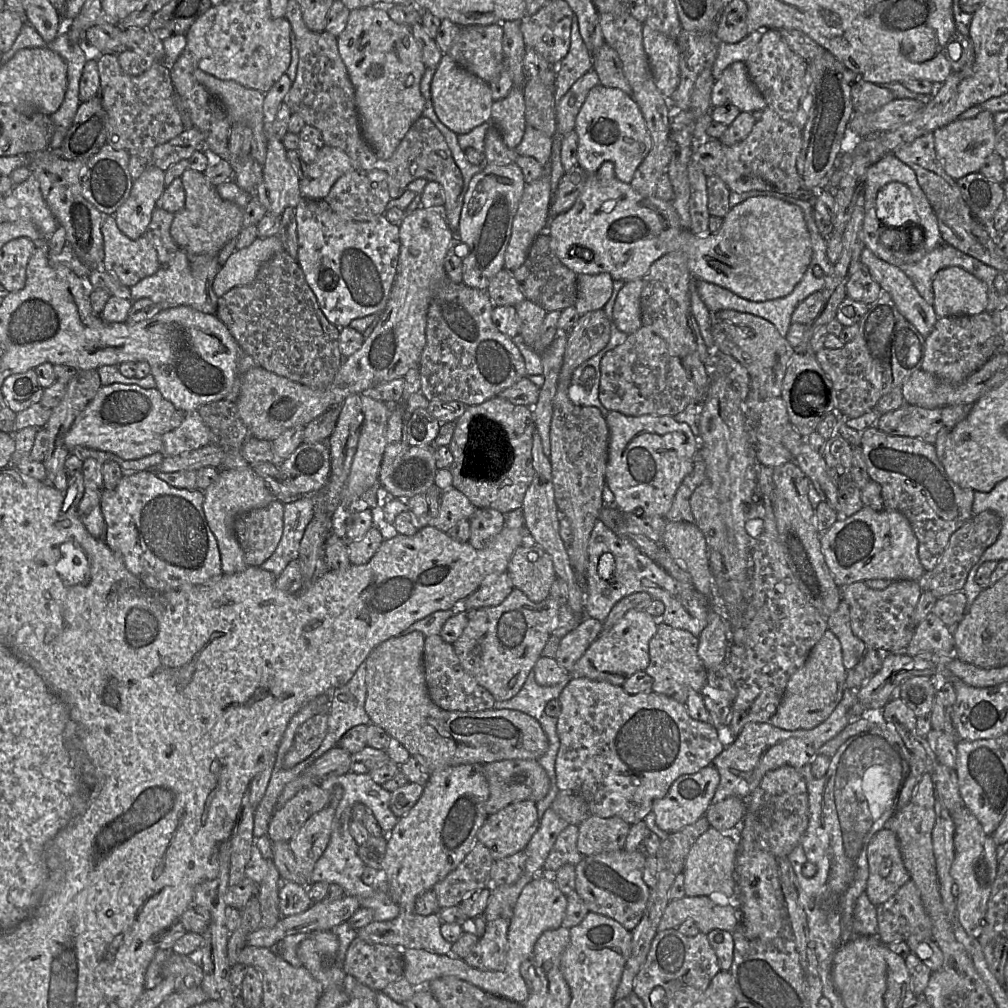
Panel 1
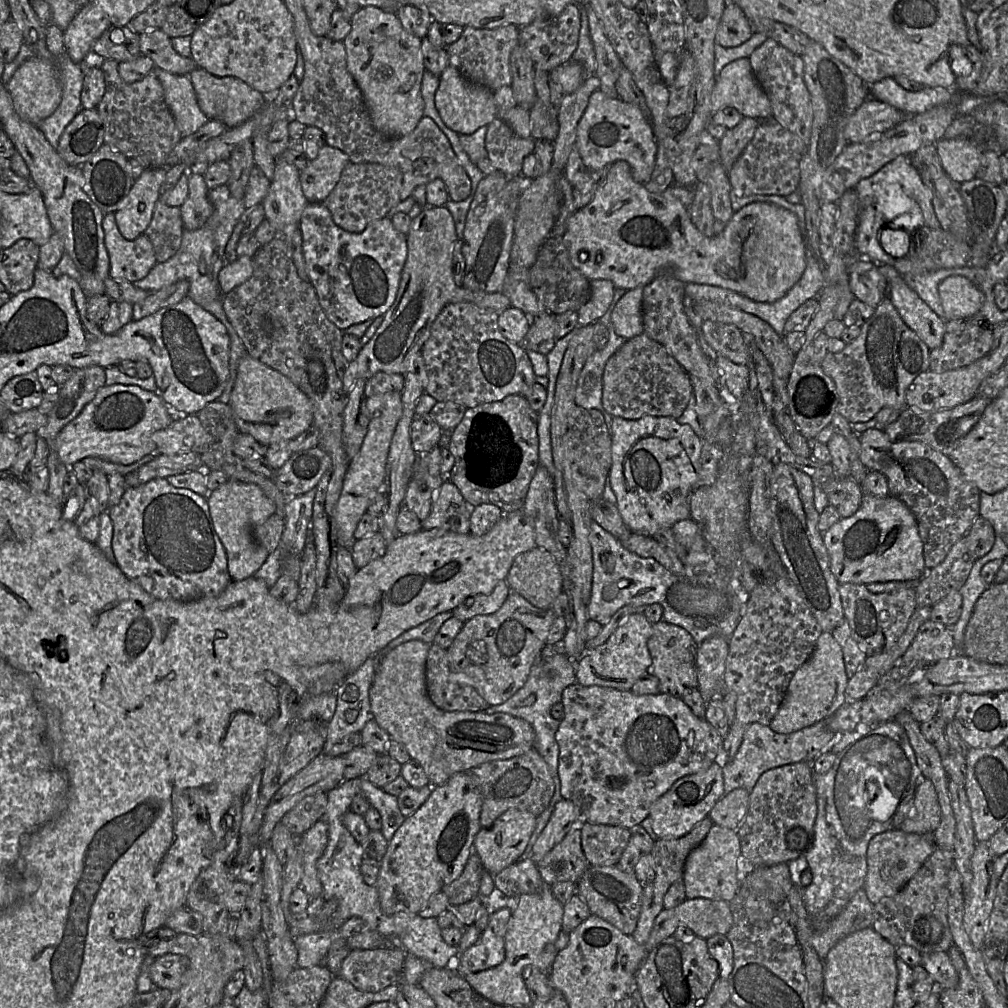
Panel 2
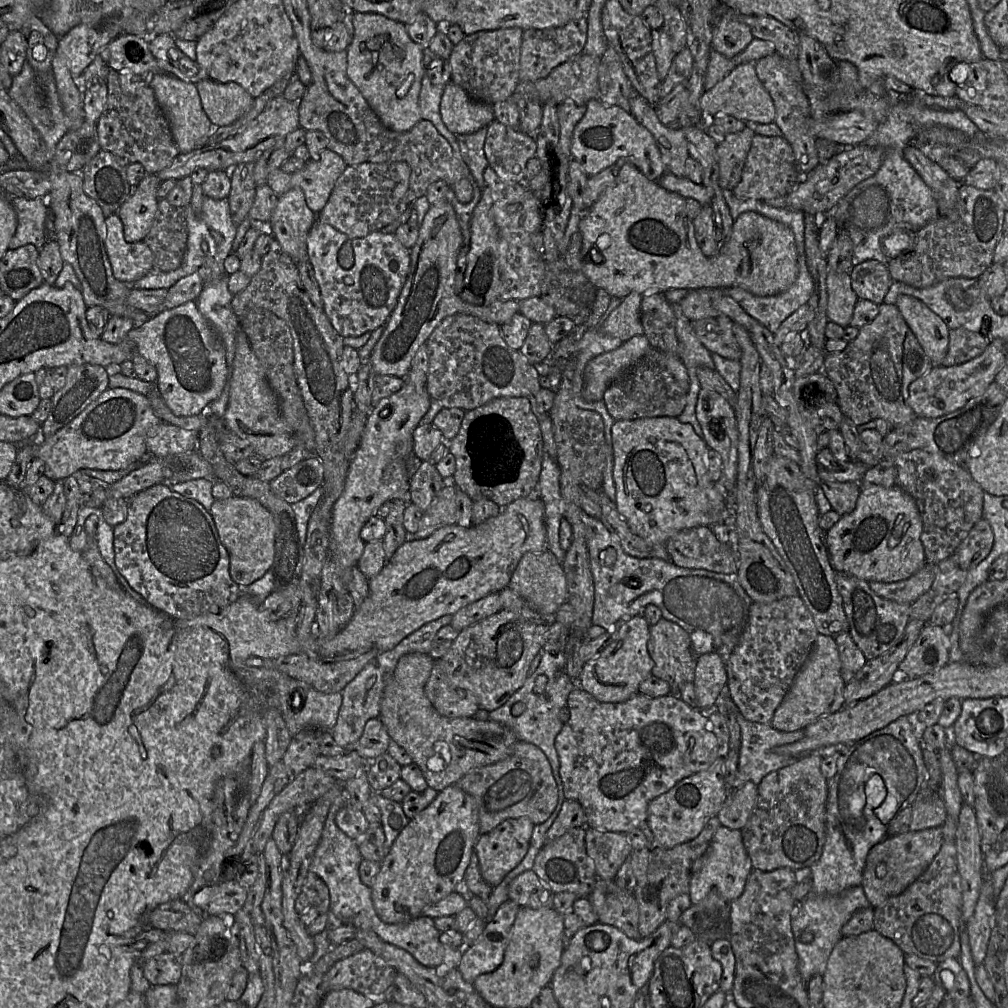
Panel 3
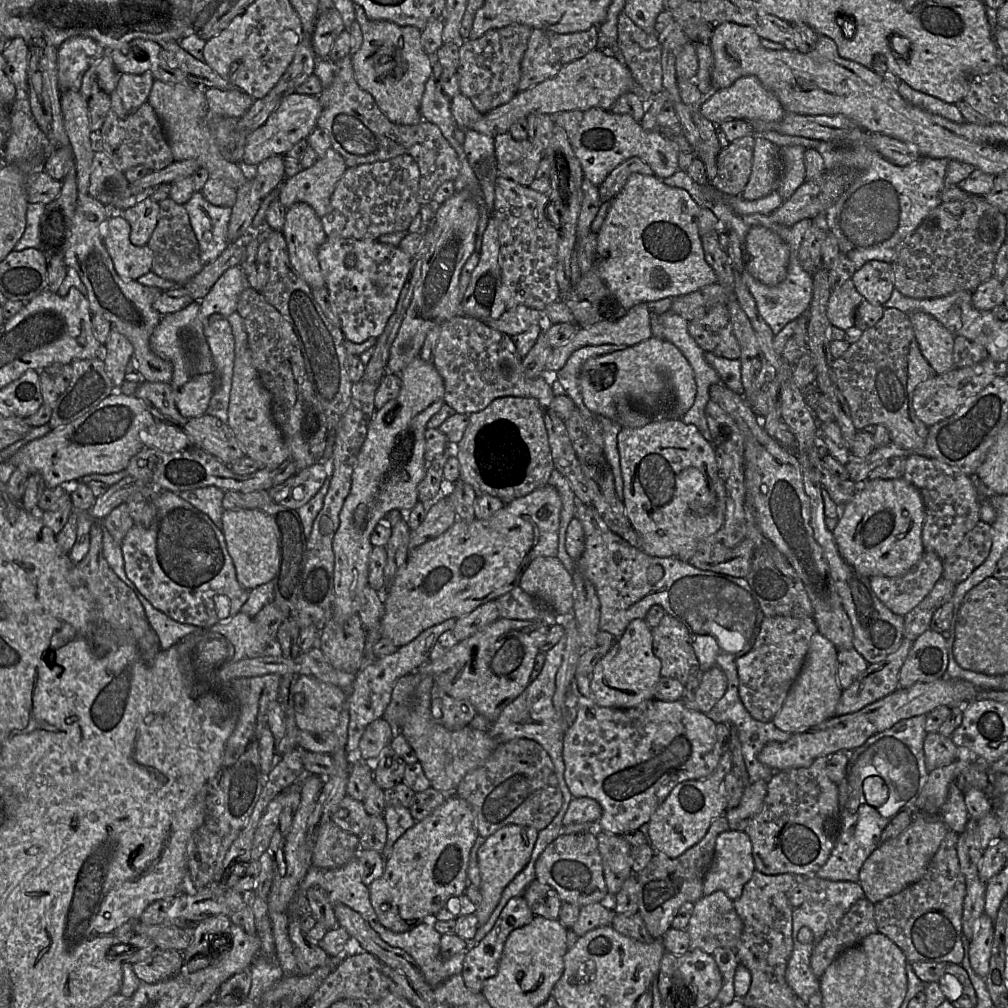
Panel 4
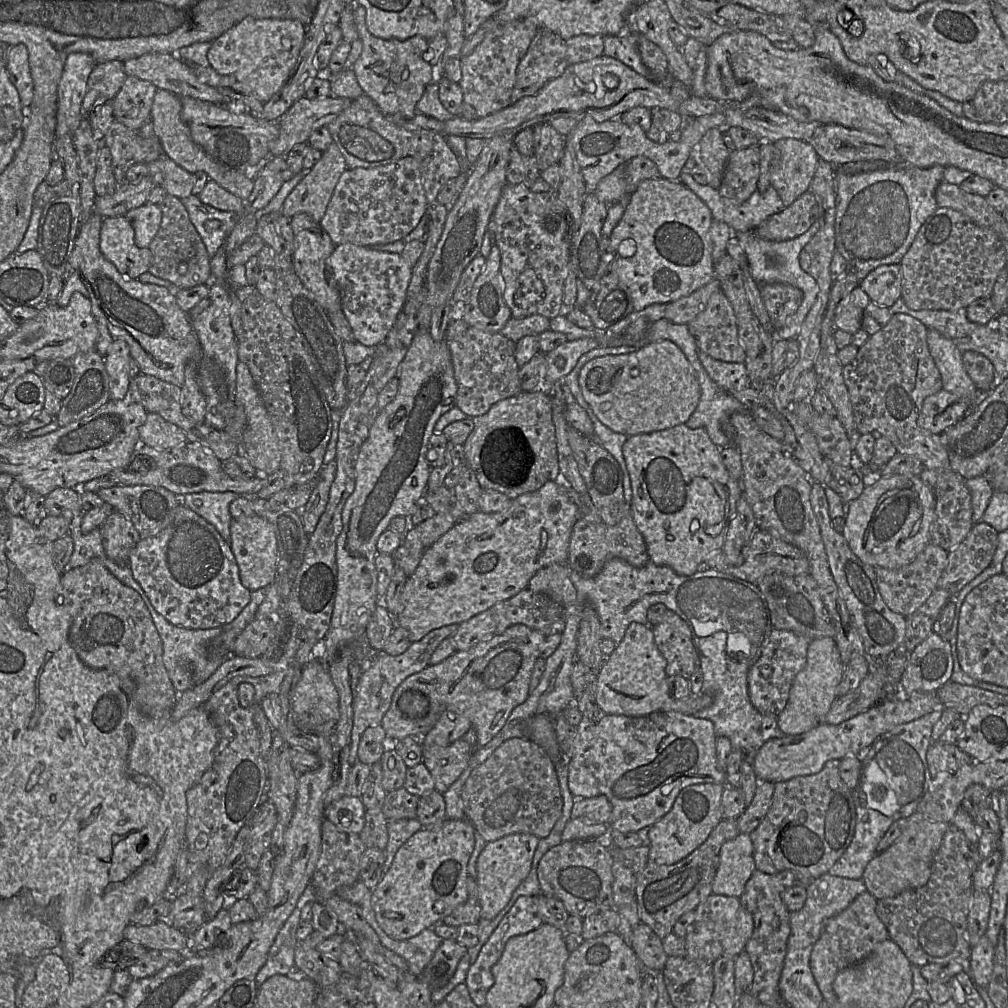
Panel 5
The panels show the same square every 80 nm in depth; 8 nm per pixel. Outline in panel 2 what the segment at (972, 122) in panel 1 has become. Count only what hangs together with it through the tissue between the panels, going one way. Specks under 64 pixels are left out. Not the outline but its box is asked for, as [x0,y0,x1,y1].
[935,138,984,183]

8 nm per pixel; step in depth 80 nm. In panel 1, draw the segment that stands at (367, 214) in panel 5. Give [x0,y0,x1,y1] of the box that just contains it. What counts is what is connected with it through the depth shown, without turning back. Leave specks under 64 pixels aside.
[325,169,389,222]

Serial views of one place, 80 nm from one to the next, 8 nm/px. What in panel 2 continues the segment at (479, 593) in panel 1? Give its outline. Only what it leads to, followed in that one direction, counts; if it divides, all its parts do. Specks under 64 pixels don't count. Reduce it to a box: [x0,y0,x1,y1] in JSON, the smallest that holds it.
[453,580,510,623]

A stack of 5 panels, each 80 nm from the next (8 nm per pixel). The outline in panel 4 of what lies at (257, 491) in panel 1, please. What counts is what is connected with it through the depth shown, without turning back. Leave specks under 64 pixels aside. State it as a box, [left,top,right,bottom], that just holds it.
[222,509,278,590]

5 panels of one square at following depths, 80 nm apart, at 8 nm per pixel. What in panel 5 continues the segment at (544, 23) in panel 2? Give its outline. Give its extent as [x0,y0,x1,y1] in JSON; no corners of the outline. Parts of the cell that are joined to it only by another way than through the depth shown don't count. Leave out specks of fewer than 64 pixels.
[510,28,604,103]

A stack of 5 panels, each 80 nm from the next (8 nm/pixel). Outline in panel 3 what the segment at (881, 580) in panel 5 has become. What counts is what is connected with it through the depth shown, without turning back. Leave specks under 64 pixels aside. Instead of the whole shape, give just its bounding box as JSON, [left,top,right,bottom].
[867,564,935,604]

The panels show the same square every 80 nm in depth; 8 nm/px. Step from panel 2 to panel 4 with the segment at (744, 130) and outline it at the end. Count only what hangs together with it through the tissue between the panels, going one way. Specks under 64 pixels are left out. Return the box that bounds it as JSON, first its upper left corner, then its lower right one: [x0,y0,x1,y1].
[711,134,755,196]

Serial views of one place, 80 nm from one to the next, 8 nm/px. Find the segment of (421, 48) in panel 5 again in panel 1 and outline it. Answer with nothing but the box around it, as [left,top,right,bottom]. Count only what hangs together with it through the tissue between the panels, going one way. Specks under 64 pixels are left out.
[337,6,427,160]

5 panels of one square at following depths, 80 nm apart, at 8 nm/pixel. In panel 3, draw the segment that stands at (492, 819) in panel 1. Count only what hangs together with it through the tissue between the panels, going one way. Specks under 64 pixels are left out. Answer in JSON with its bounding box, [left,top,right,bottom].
[474,818,535,888]

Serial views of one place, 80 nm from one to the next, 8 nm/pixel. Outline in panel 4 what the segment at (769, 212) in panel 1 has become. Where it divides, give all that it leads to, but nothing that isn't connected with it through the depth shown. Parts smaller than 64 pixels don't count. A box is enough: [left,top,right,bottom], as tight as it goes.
[595,175,790,311]

